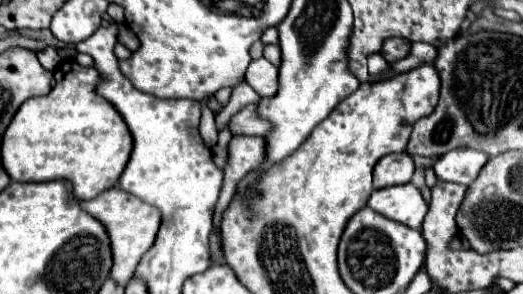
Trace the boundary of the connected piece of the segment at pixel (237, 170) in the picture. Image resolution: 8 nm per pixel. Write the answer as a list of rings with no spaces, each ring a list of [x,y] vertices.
[[[235,134],[227,146],[227,154],[229,154],[227,164],[223,170],[225,172],[223,190],[221,190],[221,196],[215,208],[215,216],[213,216],[213,226],[219,234],[221,234],[221,218],[235,194],[237,180],[241,180],[241,176],[245,176],[249,170],[261,164],[261,138]]]

